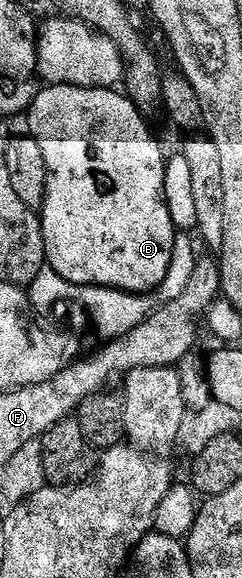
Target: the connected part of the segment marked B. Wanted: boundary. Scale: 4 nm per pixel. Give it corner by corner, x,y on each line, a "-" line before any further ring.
49,85
38,92
37,98
27,110
29,117
28,136
34,137
43,150
43,163
47,163
47,183
45,184
45,204
39,210
41,230
45,240
45,260
48,268
54,269
63,279
73,285
96,285
103,289
115,289
123,293
145,295
160,290
173,262
173,248
179,236
171,223
171,211
165,202
165,163
167,153
161,150
159,142
153,138
149,125
140,108
129,100
124,92
116,88
84,89
74,85

